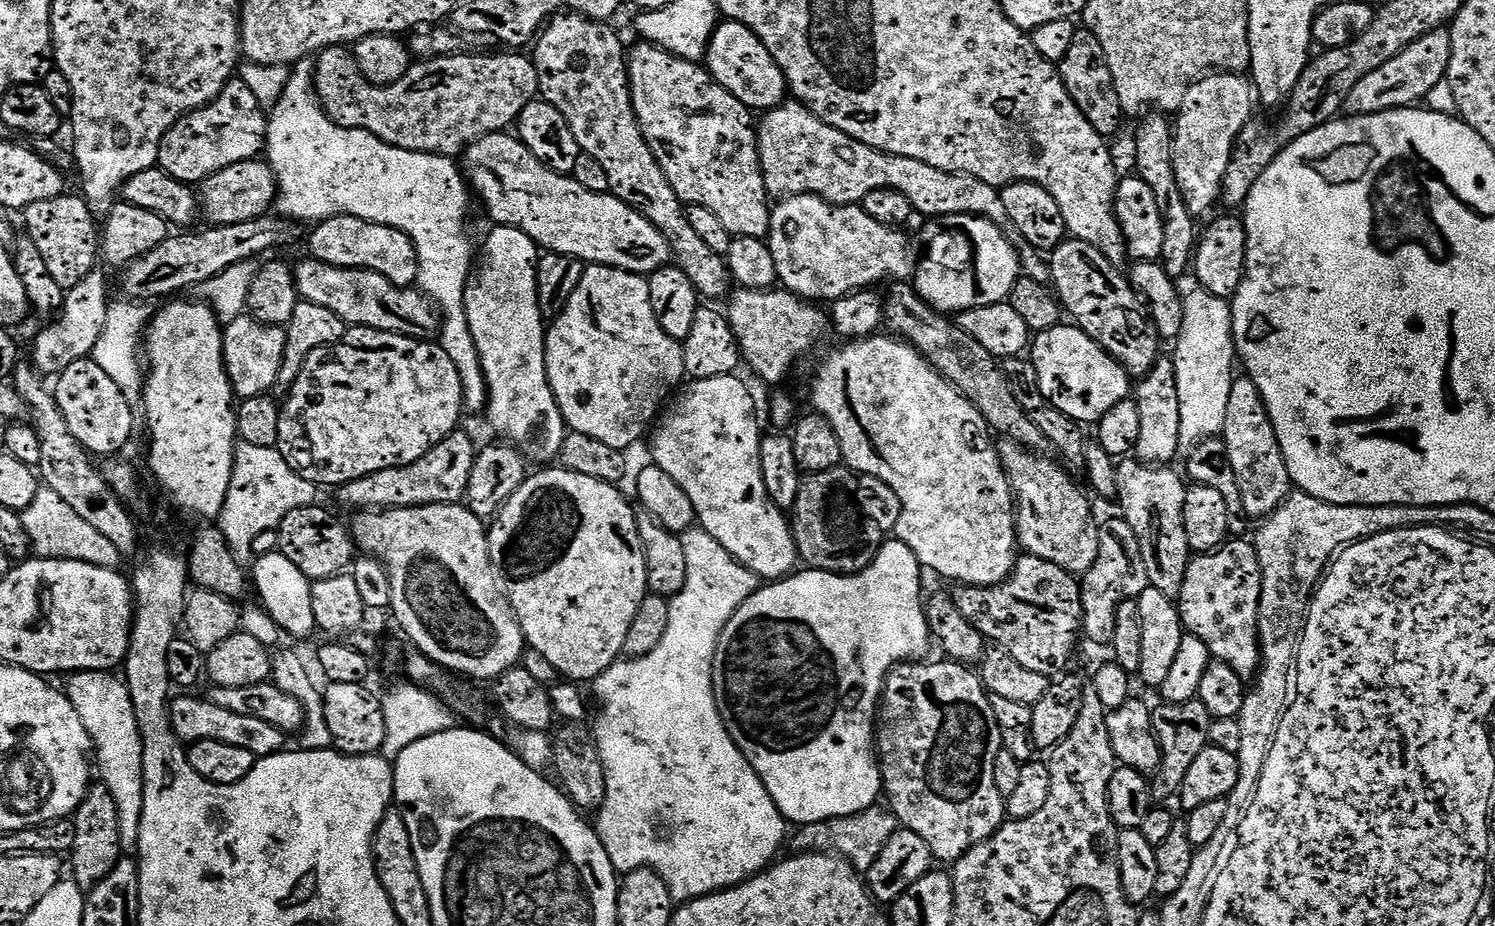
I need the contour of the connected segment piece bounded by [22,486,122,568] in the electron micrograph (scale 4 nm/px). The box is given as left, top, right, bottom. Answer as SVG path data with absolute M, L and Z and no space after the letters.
M42 486L38 490L38 494L34 498L34 502L30 502L30 506L24 509L22 513L23 532L28 536L28 543L31 551L37 557L46 560L77 560L78 562L90 562L94 566L102 566L103 568L116 568L121 563L122 557L118 549L114 546L114 542L110 542L110 538L106 538L106 534L102 534L102 530L95 523L92 525L82 513L76 512L77 505L71 500L63 500L53 488Z

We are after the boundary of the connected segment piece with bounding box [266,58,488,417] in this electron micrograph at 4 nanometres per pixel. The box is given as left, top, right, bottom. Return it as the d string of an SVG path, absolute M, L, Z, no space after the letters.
M305 58L296 61L289 74L289 82L287 82L285 90L282 91L281 98L278 100L277 105L272 108L268 116L266 163L272 167L272 173L276 175L278 195L274 208L279 215L285 218L291 218L297 222L305 222L304 220L319 222L328 220L332 216L356 216L359 220L365 220L371 224L381 224L382 226L397 228L398 231L406 233L412 239L412 244L416 247L416 257L420 263L418 287L436 305L442 317L442 337L444 336L442 347L446 350L446 354L450 354L454 366L458 366L458 378L462 378L464 411L469 417L471 415L483 417L488 406L488 383L484 377L480 355L474 346L474 338L470 334L470 322L466 318L466 306L464 305L464 287L468 285L468 278L474 267L474 252L472 256L472 244L468 241L468 228L464 225L468 220L468 196L470 188L466 183L466 177L463 171L458 167L457 161L451 156L435 156L434 154L426 154L425 152L402 150L398 146L390 146L386 142L382 142L374 134L370 134L361 128L343 128L342 126L338 126L325 114L324 109L320 107L320 101L314 91L314 64L311 59Z

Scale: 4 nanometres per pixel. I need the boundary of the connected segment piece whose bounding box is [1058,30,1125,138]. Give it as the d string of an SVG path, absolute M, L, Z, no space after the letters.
M1077 30L1074 42L1070 42L1070 50L1058 62L1060 77L1078 110L1098 130L1098 134L1105 138L1120 128L1120 120L1125 119L1122 106L1118 102L1118 90L1114 90L1114 74L1110 74L1110 66L1106 62L1106 50L1102 50L1102 42L1094 38L1094 34L1087 30Z

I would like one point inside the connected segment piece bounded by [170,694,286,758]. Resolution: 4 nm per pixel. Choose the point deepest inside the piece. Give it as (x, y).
(193, 720)

